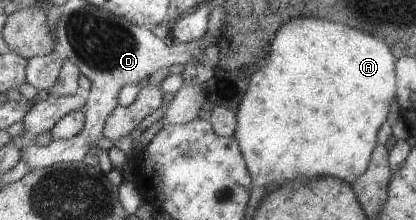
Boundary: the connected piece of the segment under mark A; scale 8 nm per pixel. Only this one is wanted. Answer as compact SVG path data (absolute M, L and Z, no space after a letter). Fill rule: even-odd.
M292 19L285 23L272 42L269 57L254 68L246 95L236 111L238 127L234 136L254 178L253 195L258 197L260 191L264 195L268 184L274 181L340 177L353 184L364 175L379 144L378 131L397 98L397 61L384 41L344 23L326 19Z

